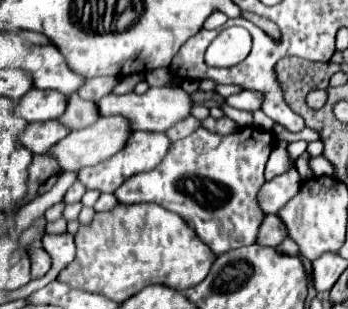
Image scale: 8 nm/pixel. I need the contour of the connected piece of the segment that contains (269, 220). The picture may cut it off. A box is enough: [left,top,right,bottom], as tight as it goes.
[257,215,287,247]

